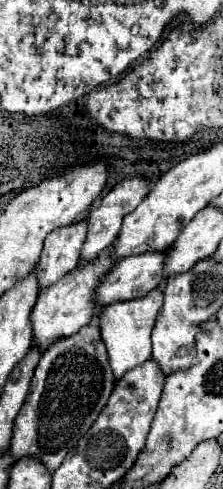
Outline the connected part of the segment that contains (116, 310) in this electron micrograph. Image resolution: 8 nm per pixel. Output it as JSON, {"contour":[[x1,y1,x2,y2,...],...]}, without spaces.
{"contour":[[156,287,152,293,148,293,148,297,140,297,140,301,120,301,120,303,116,301,116,305,108,305,108,309,104,311,104,317,100,319,100,333,106,343,110,365,116,379,120,379,126,371,150,359,152,355,150,333,158,311,162,309,162,303,164,303,164,293,160,287]]}

